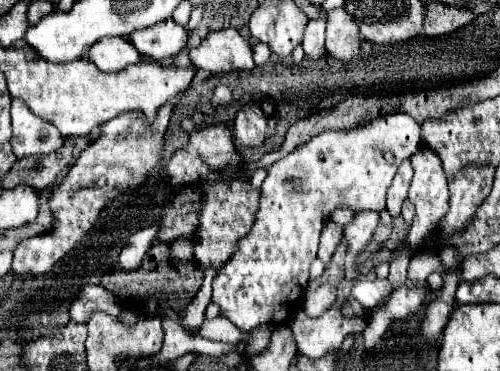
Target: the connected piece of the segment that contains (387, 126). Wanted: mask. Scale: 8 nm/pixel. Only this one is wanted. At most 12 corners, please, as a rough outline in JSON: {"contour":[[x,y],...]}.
{"contour":[[420,124],[326,130],[268,168],[212,282],[240,330],[300,308],[330,214],[384,210]]}

